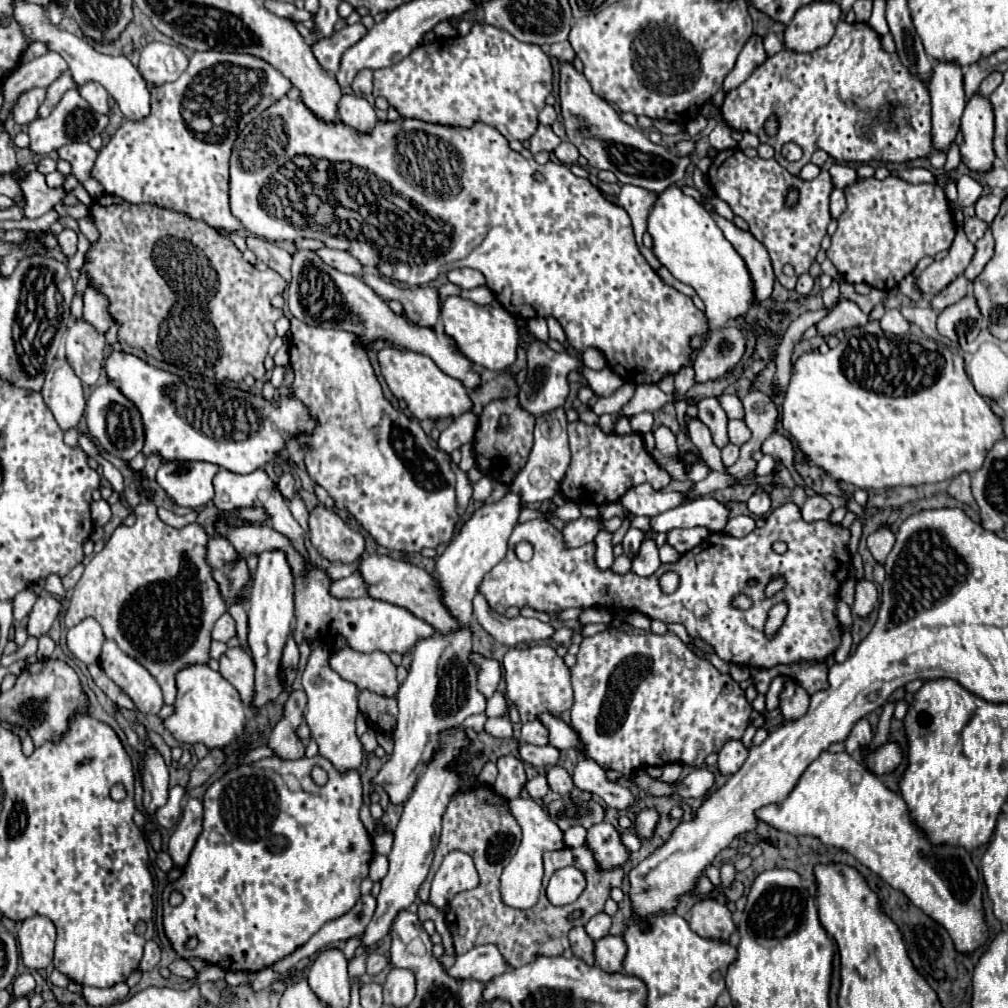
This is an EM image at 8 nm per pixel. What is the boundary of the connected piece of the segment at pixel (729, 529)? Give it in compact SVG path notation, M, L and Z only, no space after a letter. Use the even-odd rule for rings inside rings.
M739 515L739 517L731 517L729 519L729 523L725 527L725 533L733 535L733 537L745 537L753 529L755 529L755 519L747 517L747 515Z

